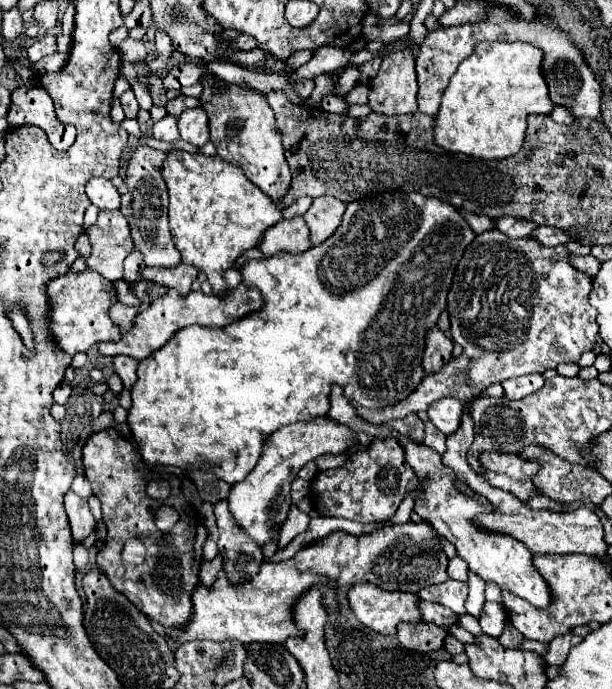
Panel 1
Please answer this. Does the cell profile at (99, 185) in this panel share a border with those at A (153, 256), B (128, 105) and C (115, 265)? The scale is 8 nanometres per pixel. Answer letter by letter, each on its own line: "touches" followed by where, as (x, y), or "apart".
A: touches (119, 198)
B: apart
C: touches (109, 209)

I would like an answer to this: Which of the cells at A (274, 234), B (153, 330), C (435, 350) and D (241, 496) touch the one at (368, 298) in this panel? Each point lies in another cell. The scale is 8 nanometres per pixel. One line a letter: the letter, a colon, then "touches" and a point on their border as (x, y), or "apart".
A: touches (290, 254)
B: touches (214, 326)
C: touches (424, 348)
D: touches (266, 440)

